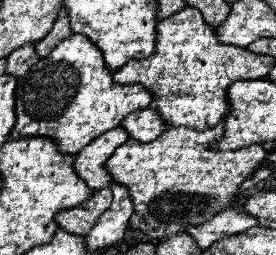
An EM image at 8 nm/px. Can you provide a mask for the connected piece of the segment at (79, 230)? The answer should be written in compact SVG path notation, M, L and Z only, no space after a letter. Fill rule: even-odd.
M110 187L96 191L86 203L66 209L62 213L58 213L58 225L60 229L68 231L68 233L76 233L76 235L86 235L90 233L90 227L94 227L94 221L98 221L98 215L102 215L102 211L106 211L112 203L112 191Z

